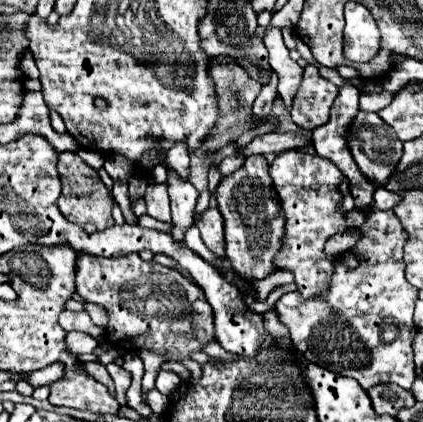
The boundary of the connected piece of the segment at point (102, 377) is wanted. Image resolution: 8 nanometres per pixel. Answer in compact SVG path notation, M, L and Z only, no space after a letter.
M87 362L87 364L85 364L85 370L87 370L87 374L93 376L97 382L105 384L105 386L109 388L111 396L115 397L115 386L113 386L113 380L111 380L111 376L109 376L109 372L105 370L103 364L99 364L99 362Z

